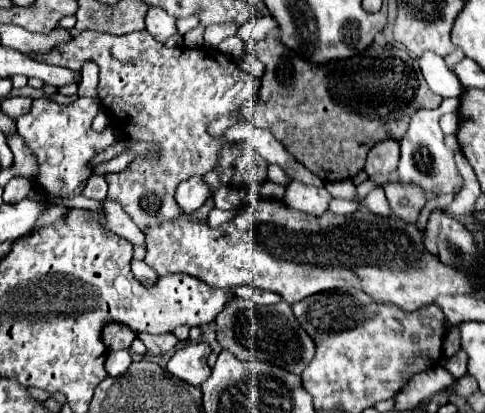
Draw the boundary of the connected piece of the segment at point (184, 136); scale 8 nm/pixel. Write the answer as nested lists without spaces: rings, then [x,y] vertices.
[[[84,30],[70,44],[64,44],[48,56],[38,58],[46,64],[64,66],[74,72],[82,70],[84,60],[94,60],[100,66],[98,96],[102,104],[112,110],[112,120],[120,124],[122,132],[128,132],[132,140],[148,140],[160,144],[162,160],[142,156],[134,160],[126,170],[108,176],[108,198],[118,202],[142,232],[154,224],[174,220],[182,214],[174,200],[176,186],[184,178],[192,178],[196,174],[204,176],[214,170],[224,144],[238,140],[246,140],[250,146],[254,146],[266,162],[278,164],[284,170],[292,168],[294,180],[322,188],[324,182],[318,176],[298,164],[270,132],[254,126],[244,116],[236,118],[236,122],[228,126],[224,140],[210,136],[208,126],[222,116],[236,114],[242,104],[250,102],[252,96],[256,96],[260,84],[256,78],[242,72],[236,62],[232,58],[228,60],[218,48],[212,50],[208,46],[202,46],[194,52],[192,50],[194,48],[186,46],[168,48],[156,42],[146,30],[126,36]]]

